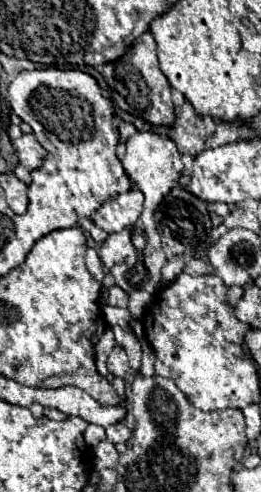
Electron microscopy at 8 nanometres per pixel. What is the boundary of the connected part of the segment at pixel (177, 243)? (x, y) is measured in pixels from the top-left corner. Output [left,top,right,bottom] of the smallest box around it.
[154,187,212,257]

